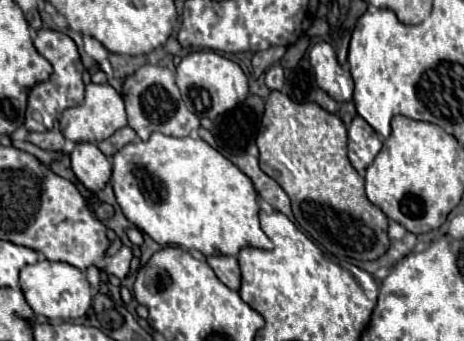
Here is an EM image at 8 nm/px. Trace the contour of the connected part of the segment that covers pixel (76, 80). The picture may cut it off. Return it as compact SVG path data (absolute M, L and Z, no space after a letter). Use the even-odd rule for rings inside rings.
M41 29L41 31L37 31L35 47L53 65L53 75L51 75L49 81L37 83L31 89L27 115L25 115L25 127L29 131L49 131L55 125L55 121L59 119L61 111L65 111L65 107L75 107L85 97L83 65L81 65L75 43L65 33L51 31L51 29Z

